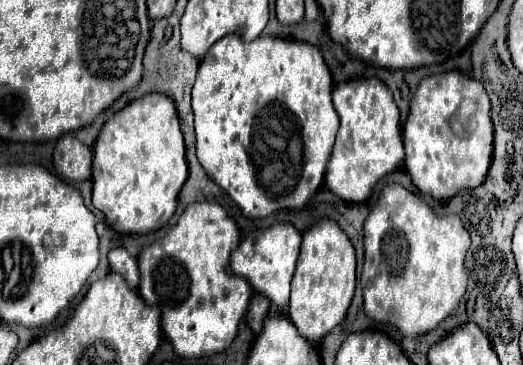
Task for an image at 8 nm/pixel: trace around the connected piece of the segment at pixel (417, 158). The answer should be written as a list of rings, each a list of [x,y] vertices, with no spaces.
[[[460,71],[424,77],[412,97],[410,115],[402,131],[404,149],[406,149],[404,167],[410,173],[412,183],[420,189],[420,193],[446,201],[454,197],[460,189],[478,187],[484,181],[492,157],[492,133],[494,131],[490,121],[490,99],[480,81]]]

